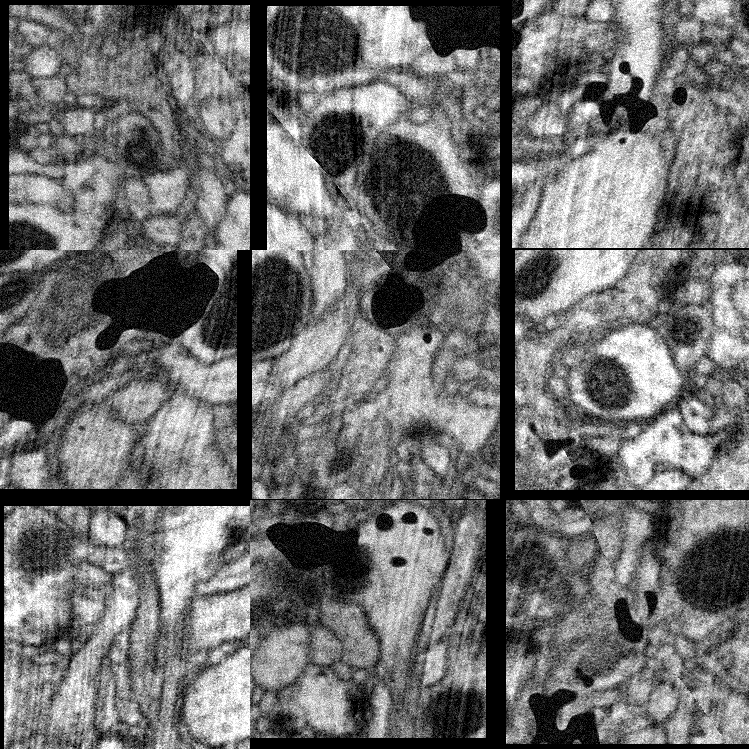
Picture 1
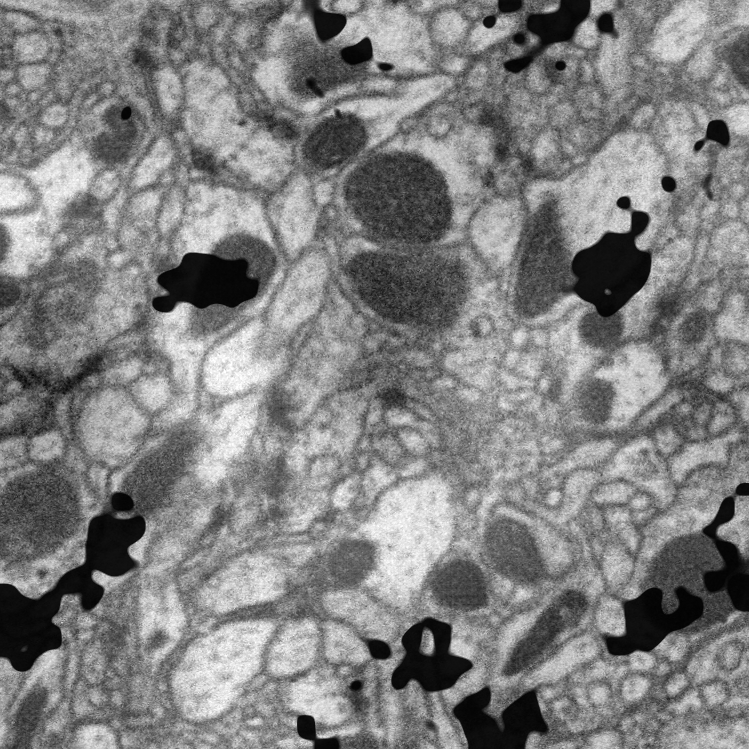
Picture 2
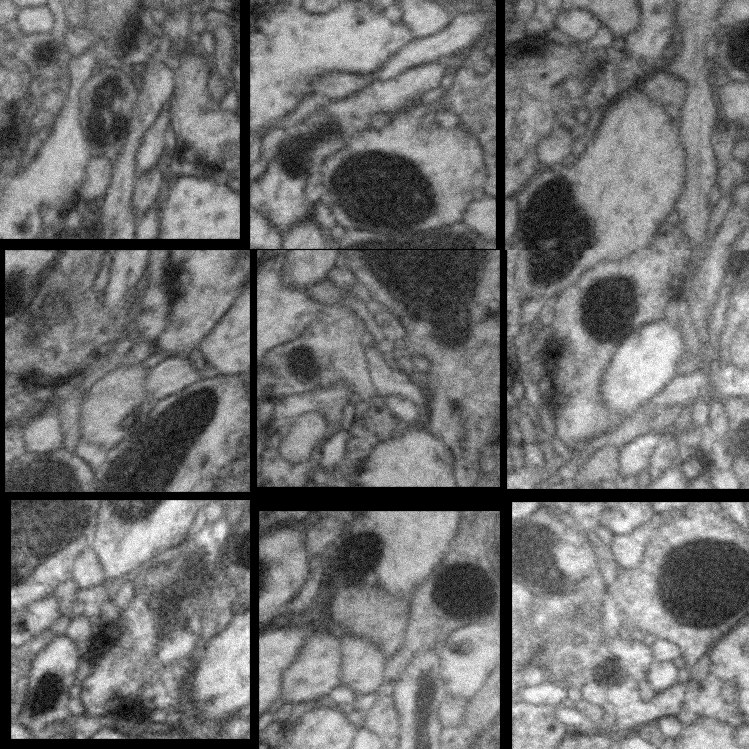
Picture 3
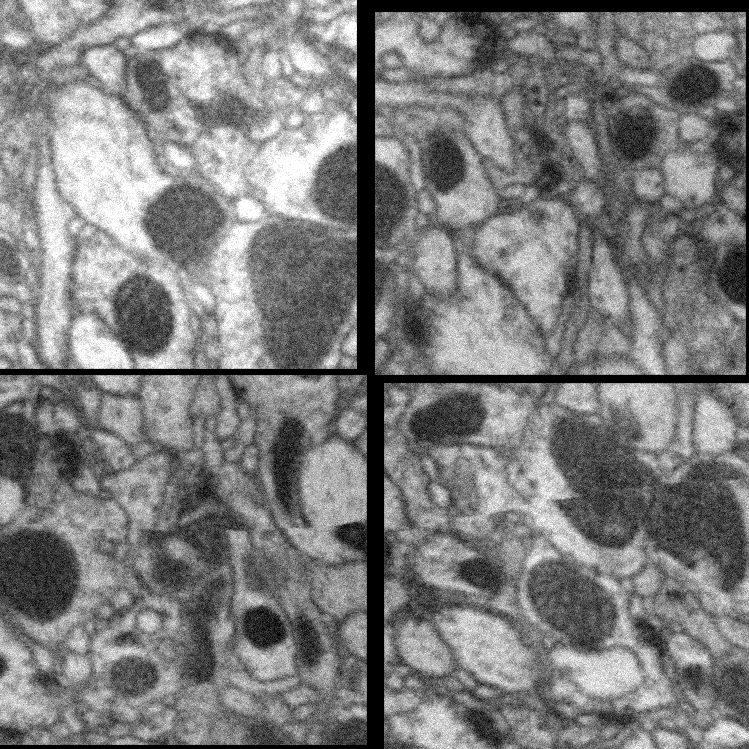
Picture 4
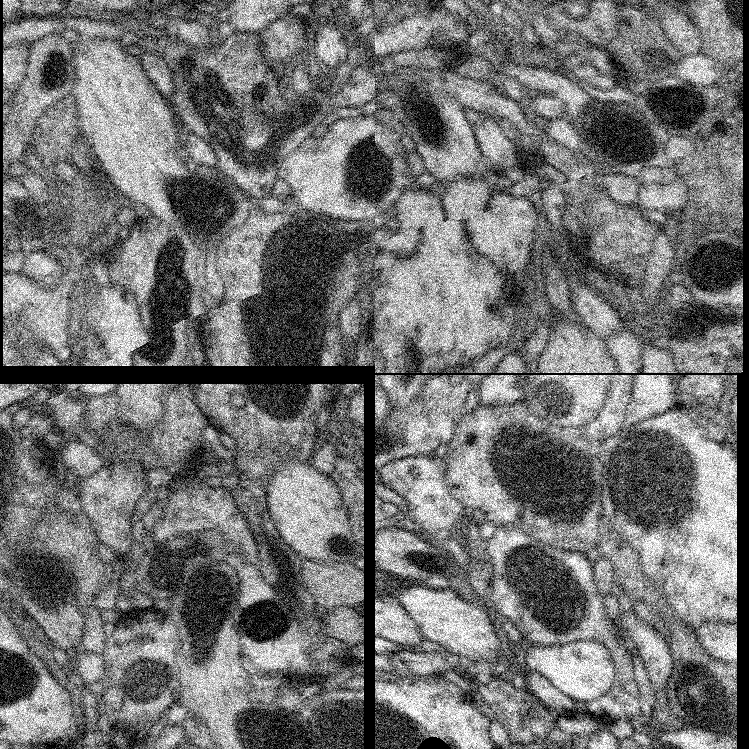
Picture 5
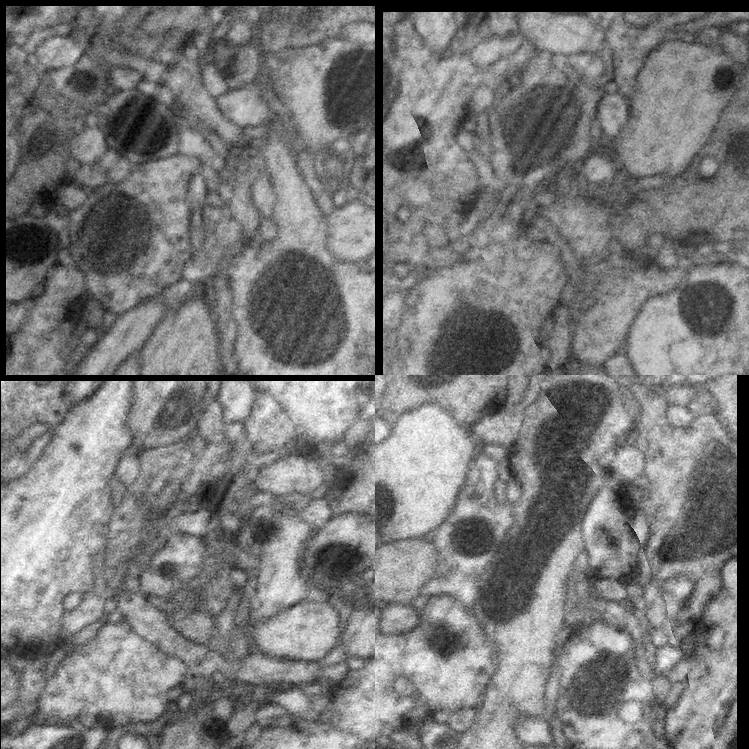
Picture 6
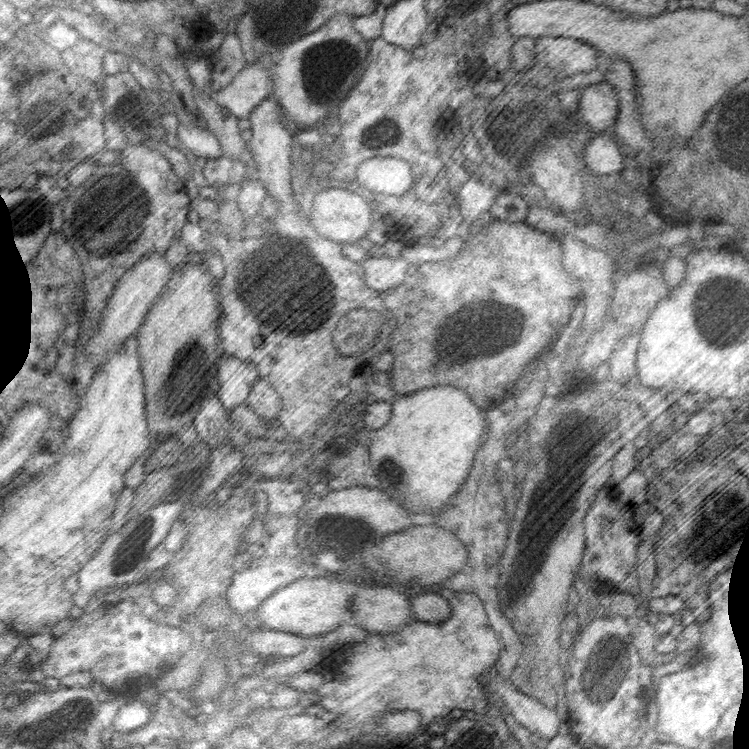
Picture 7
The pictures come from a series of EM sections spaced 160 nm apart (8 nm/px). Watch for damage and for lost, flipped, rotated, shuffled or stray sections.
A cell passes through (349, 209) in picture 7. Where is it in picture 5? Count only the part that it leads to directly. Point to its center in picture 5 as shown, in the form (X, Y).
(419, 212)

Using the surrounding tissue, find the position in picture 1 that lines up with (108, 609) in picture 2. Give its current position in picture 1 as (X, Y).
(128, 634)

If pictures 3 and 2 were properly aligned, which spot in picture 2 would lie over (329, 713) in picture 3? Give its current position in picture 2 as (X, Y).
(321, 686)

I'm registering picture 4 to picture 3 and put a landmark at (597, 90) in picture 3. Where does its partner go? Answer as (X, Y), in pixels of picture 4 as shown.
(143, 96)

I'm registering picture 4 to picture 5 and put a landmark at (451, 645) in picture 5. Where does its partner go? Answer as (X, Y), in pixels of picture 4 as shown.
(468, 664)

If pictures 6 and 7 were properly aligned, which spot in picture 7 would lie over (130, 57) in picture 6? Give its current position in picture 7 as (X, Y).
(130, 44)

